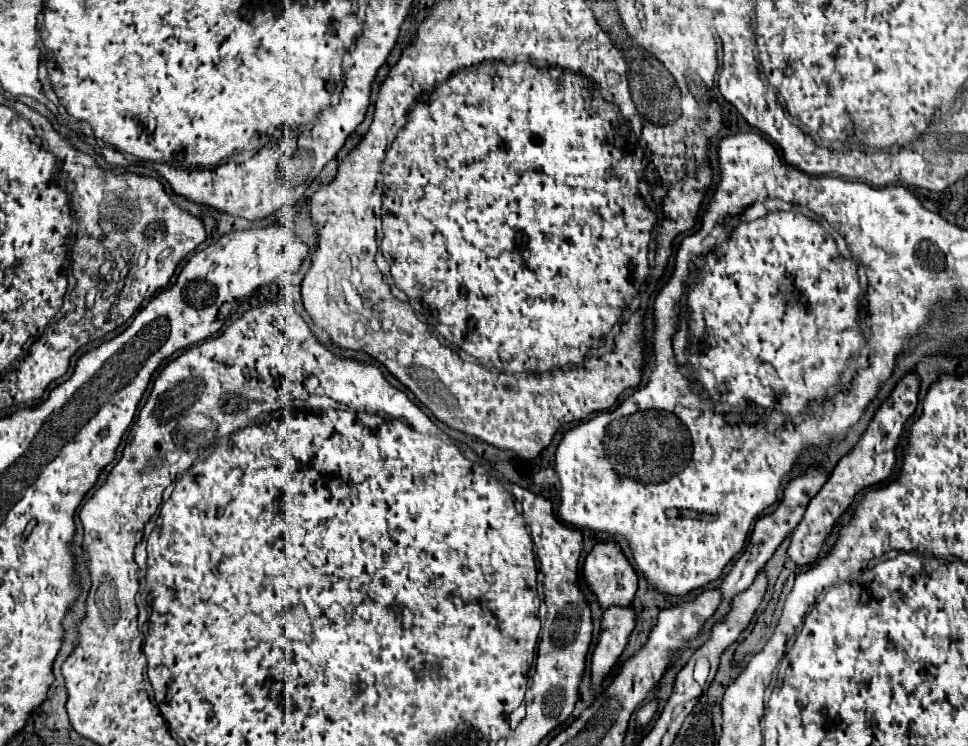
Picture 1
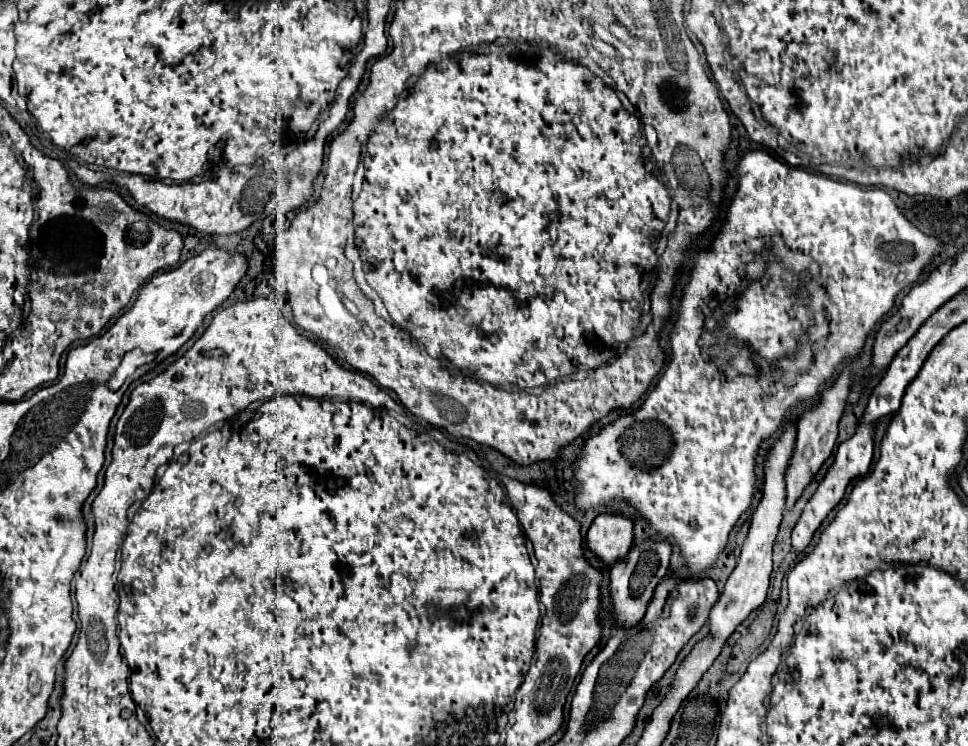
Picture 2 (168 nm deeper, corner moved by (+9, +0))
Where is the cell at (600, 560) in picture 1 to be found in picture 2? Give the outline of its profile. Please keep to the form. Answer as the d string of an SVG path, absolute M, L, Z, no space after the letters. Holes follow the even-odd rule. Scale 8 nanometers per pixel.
M599 515L589 533L587 533L587 549L599 557L607 567L613 567L621 559L627 557L633 543L633 523L621 515Z

